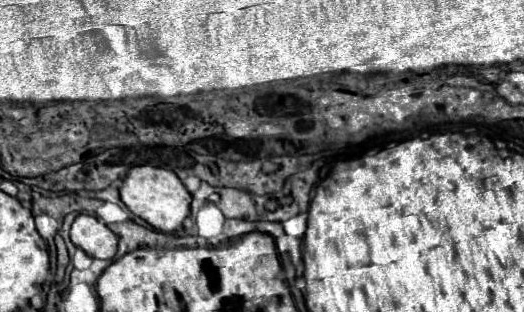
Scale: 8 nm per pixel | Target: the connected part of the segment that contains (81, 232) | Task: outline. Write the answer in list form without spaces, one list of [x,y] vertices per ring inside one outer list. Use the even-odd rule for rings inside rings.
[[[79,214],[71,226],[71,242],[91,258],[111,260],[117,254],[117,236],[95,216]]]

